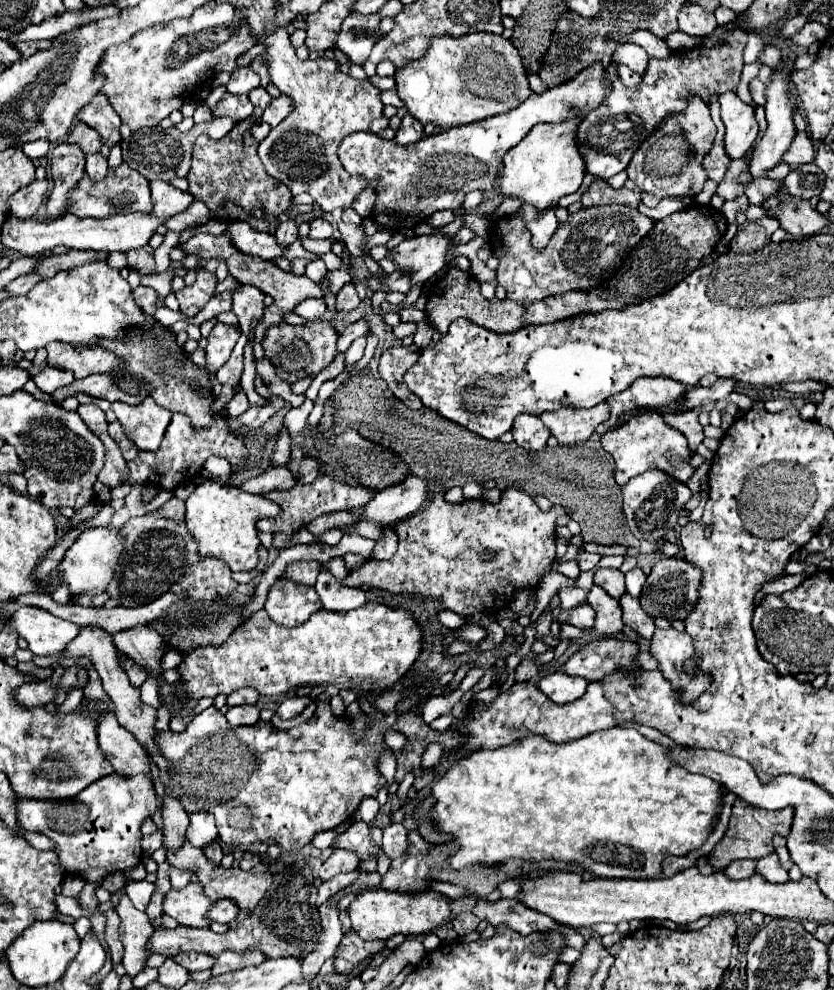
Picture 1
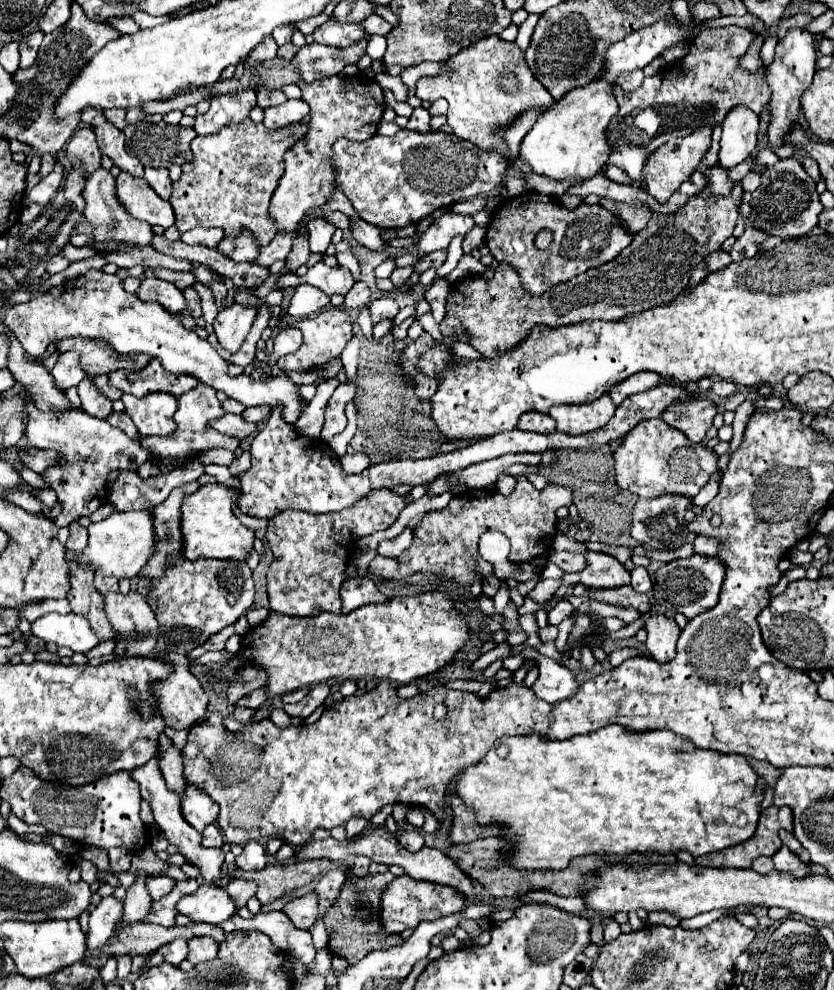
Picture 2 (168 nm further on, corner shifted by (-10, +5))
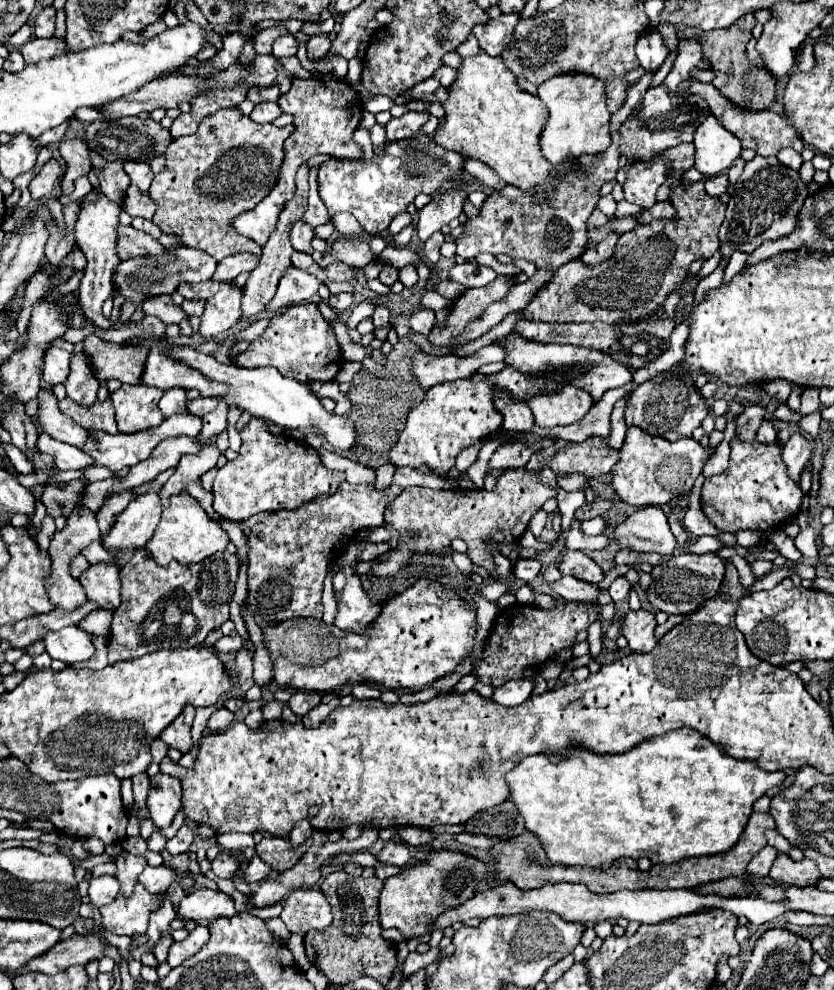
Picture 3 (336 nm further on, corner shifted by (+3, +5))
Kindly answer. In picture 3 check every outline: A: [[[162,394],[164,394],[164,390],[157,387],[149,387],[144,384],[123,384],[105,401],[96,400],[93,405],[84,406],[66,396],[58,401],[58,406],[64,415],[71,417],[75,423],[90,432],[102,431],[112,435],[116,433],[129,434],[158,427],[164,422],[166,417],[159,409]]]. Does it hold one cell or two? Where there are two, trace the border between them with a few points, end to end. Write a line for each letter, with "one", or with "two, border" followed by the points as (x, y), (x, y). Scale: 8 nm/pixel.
A: two, border (109, 397), (114, 409), (114, 419), (119, 432)

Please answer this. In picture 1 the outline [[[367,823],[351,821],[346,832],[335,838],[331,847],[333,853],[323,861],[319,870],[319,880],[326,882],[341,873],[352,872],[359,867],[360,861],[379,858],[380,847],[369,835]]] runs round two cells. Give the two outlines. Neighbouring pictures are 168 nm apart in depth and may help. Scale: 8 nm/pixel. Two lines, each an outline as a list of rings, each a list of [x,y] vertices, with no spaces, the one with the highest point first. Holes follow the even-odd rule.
[[[351,821],[346,832],[338,835],[335,838],[331,847],[333,849],[350,850],[357,855],[360,861],[368,860],[368,858],[379,858],[380,847],[369,835],[369,827],[367,823],[360,821]]]
[[[333,849],[332,852],[329,858],[323,861],[321,870],[319,870],[318,878],[321,882],[331,880],[331,878],[341,873],[352,872],[359,867],[360,860],[357,859],[354,852],[343,849]]]

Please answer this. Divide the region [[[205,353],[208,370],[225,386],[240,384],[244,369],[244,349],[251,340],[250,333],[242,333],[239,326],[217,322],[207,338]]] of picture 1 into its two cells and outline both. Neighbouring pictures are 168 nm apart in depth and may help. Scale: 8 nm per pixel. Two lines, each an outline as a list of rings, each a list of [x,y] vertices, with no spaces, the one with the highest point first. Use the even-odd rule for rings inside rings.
[[[217,322],[213,326],[206,345],[205,353],[208,365],[208,370],[215,373],[223,363],[229,360],[233,347],[237,345],[239,337],[241,337],[241,330],[239,326],[231,326],[229,324],[222,324]]]
[[[242,333],[237,345],[233,347],[229,360],[223,363],[214,375],[218,382],[225,386],[237,386],[240,384],[241,375],[244,369],[244,349],[251,340],[250,333]]]

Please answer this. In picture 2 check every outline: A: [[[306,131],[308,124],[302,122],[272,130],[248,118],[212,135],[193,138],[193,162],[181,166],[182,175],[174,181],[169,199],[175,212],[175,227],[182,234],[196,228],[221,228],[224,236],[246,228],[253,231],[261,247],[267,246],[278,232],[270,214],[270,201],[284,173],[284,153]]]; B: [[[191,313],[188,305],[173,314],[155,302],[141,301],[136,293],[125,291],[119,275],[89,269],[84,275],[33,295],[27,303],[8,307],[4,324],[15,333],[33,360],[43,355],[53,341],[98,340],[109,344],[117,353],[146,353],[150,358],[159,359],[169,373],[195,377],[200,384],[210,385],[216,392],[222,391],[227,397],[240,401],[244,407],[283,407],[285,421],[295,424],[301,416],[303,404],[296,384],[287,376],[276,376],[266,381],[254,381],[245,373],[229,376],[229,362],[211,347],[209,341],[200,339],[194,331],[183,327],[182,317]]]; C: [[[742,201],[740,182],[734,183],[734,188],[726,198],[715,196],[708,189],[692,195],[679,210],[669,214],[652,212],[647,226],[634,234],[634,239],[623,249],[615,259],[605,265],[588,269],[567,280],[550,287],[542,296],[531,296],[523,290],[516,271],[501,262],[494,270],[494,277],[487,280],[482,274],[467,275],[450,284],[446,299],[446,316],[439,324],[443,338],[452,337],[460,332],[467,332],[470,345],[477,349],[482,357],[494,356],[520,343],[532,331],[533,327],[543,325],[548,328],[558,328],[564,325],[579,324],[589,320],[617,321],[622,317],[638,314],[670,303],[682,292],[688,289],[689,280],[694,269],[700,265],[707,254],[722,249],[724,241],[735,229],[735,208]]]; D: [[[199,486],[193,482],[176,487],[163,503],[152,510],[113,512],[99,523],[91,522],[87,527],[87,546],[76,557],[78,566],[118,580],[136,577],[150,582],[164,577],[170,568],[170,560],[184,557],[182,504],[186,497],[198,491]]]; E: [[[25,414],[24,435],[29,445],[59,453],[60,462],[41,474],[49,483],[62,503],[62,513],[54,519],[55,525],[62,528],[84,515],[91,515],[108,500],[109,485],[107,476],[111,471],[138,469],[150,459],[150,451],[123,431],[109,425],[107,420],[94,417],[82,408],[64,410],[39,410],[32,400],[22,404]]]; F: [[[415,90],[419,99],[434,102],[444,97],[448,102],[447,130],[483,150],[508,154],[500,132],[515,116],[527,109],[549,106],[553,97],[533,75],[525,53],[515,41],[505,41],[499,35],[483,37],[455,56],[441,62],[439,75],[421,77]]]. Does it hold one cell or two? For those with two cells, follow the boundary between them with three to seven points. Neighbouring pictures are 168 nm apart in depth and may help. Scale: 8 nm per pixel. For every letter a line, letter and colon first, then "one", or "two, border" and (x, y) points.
A: one
B: one
C: one
D: two, border (152, 510), (151, 529), (153, 532), (153, 543), (151, 545), (151, 553), (136, 576)
E: one
F: one

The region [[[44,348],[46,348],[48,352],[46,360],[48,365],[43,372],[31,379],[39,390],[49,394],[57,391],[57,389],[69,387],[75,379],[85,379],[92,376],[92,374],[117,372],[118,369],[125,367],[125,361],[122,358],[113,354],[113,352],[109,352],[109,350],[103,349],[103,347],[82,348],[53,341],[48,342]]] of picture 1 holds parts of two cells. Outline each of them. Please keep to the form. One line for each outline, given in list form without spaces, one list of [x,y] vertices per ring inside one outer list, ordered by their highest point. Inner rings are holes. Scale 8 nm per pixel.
[[[53,341],[48,342],[44,348],[48,352],[48,366],[69,371],[77,380],[88,378],[92,374],[117,372],[125,367],[122,358],[103,347],[82,348]]]
[[[47,365],[43,372],[31,379],[32,382],[37,385],[39,390],[52,394],[52,392],[57,391],[57,389],[69,387],[75,380],[75,377],[69,371],[53,368],[52,366]]]

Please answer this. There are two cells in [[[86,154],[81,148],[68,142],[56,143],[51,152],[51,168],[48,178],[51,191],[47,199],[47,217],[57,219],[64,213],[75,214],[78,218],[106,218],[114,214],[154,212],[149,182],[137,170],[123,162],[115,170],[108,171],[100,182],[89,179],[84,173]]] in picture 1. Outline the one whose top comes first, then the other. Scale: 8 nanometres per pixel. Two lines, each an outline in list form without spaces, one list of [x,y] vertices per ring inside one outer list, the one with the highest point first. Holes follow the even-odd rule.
[[[68,142],[56,143],[51,152],[51,168],[48,178],[51,191],[47,199],[47,217],[57,219],[66,213],[70,191],[82,180],[86,154],[81,148]]]
[[[123,162],[115,170],[108,171],[100,182],[89,179],[87,173],[73,191],[70,191],[66,213],[75,214],[78,218],[106,218],[114,214],[145,213],[154,212],[149,182],[137,170],[130,168]]]

